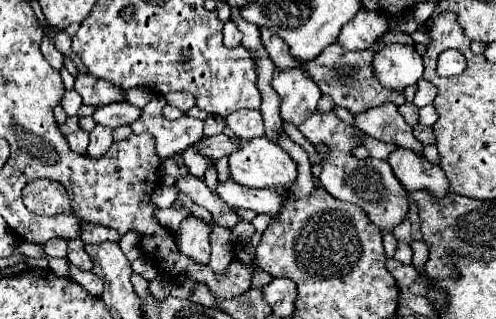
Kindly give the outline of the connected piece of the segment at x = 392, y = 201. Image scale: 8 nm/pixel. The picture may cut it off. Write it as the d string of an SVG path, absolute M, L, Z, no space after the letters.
M316 110L310 118L306 118L306 124L302 124L302 128L298 130L312 144L328 146L328 156L322 160L322 174L320 174L320 184L326 188L326 192L330 192L338 200L360 206L368 214L368 220L382 232L392 232L398 224L402 224L410 208L408 192L394 176L386 160L374 160L374 158L358 160L350 154L350 150L360 144L360 140L352 140L352 126L340 122L334 112L318 114Z

